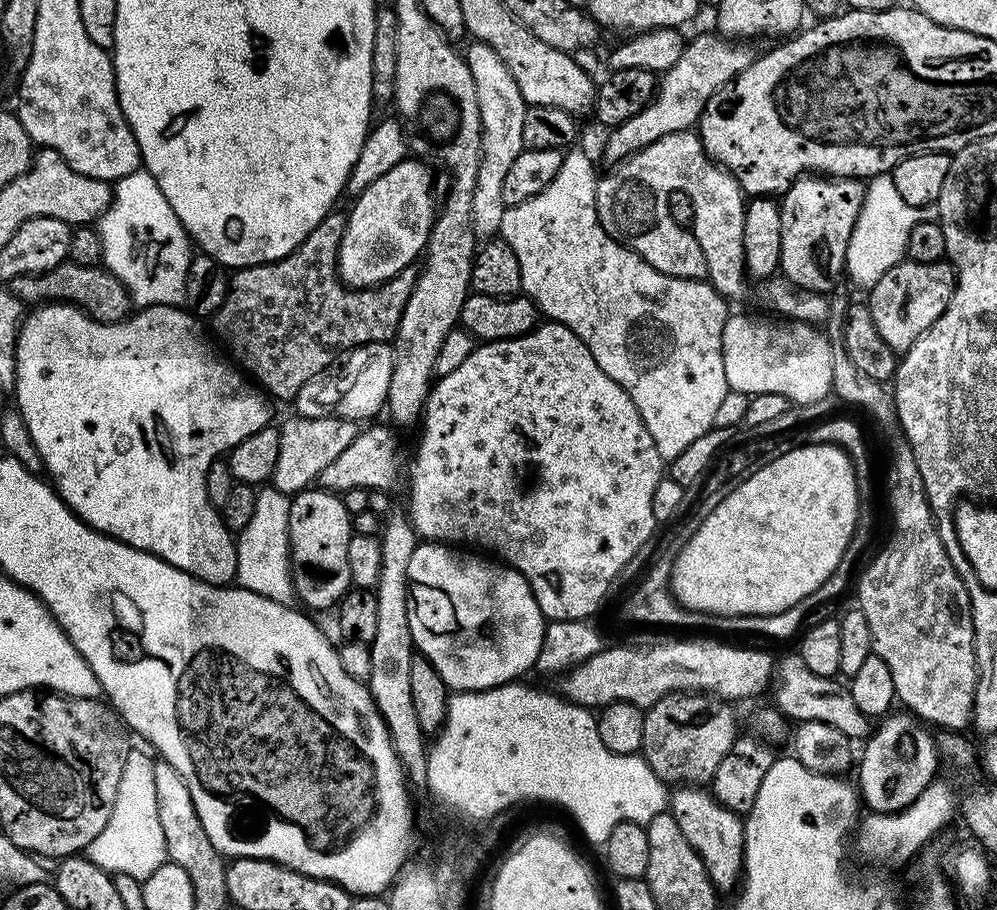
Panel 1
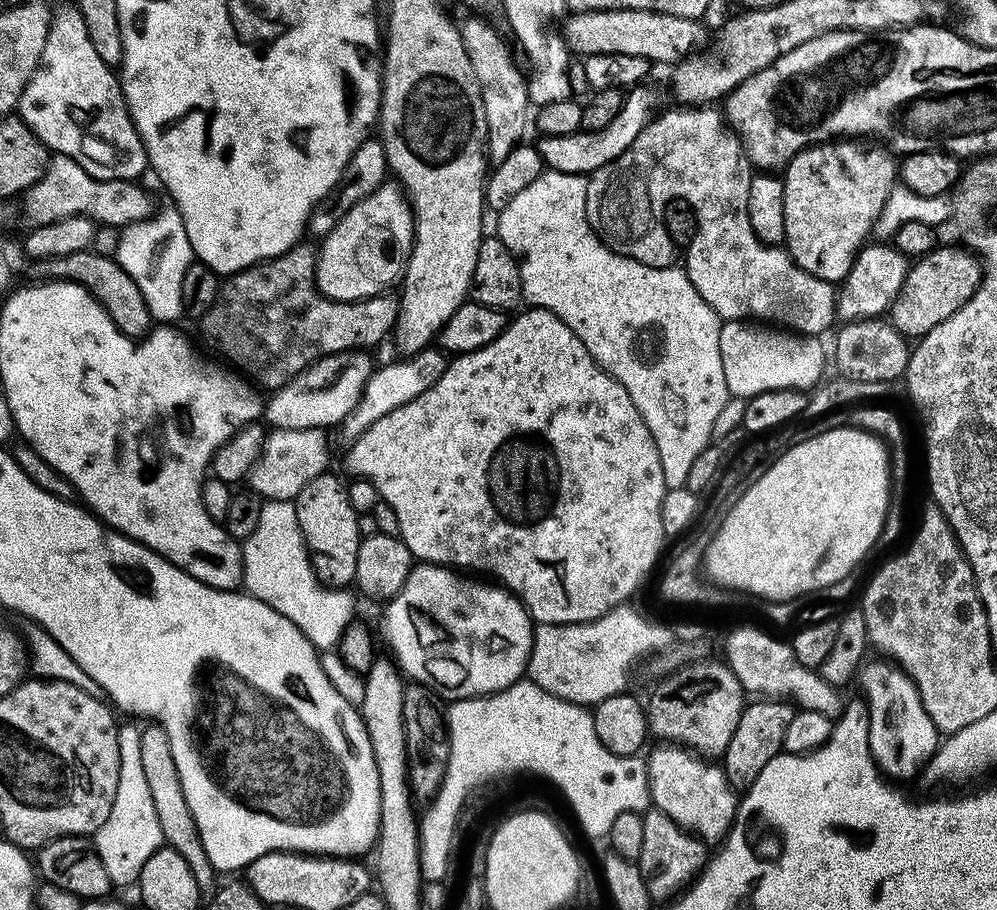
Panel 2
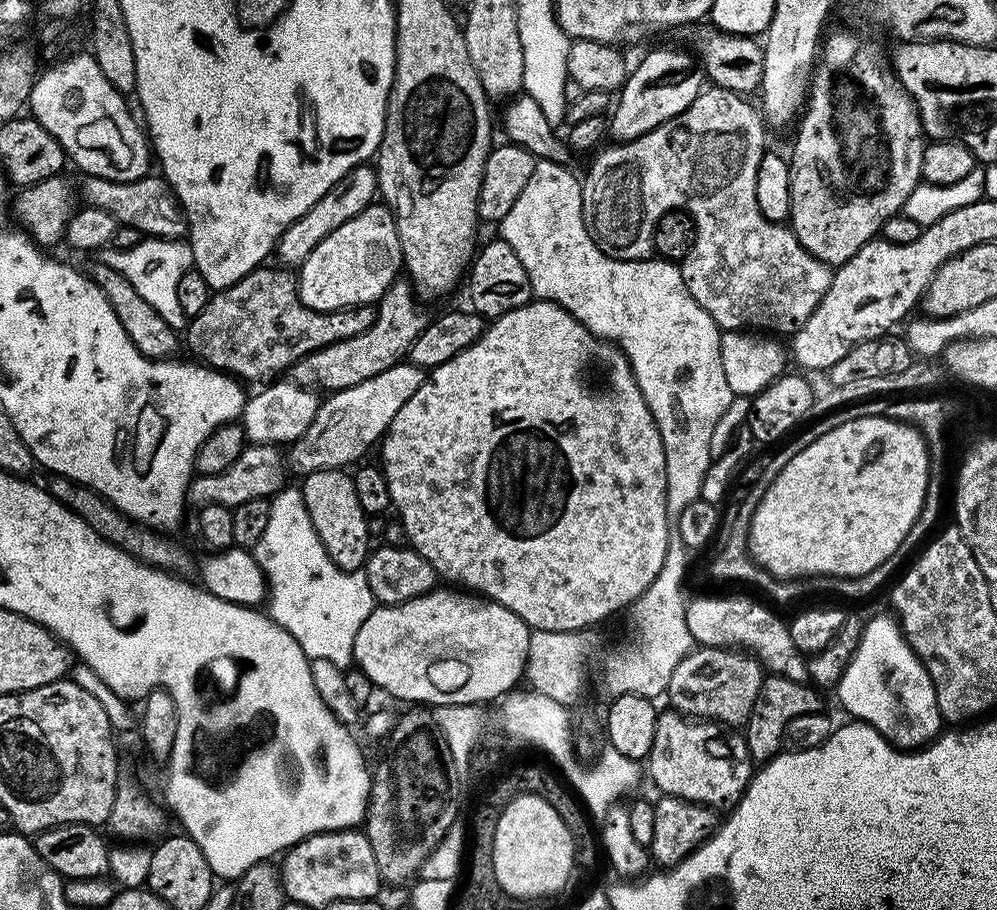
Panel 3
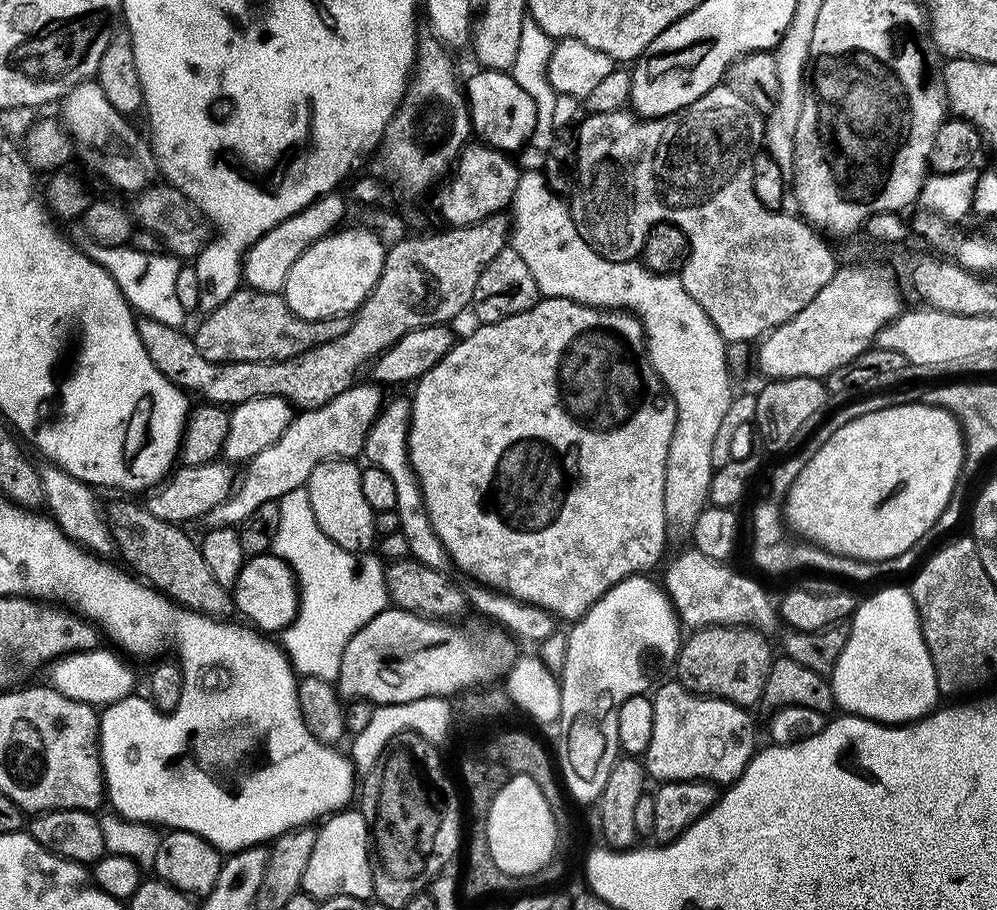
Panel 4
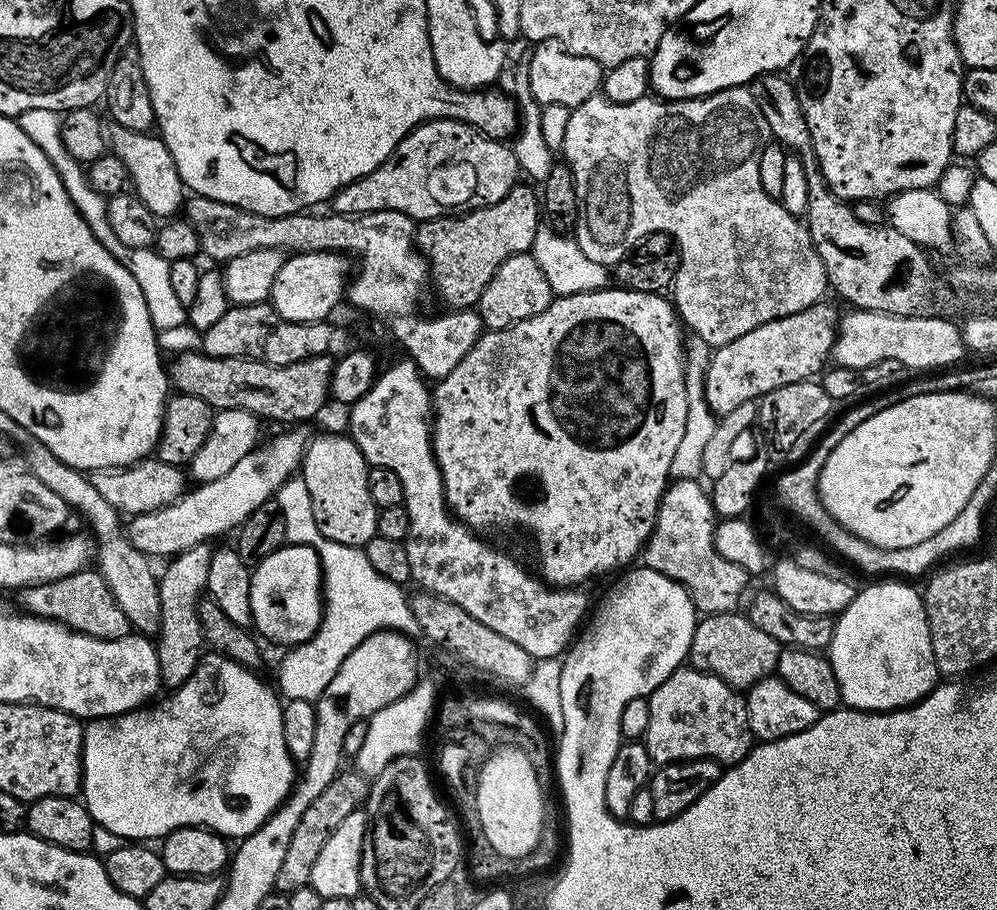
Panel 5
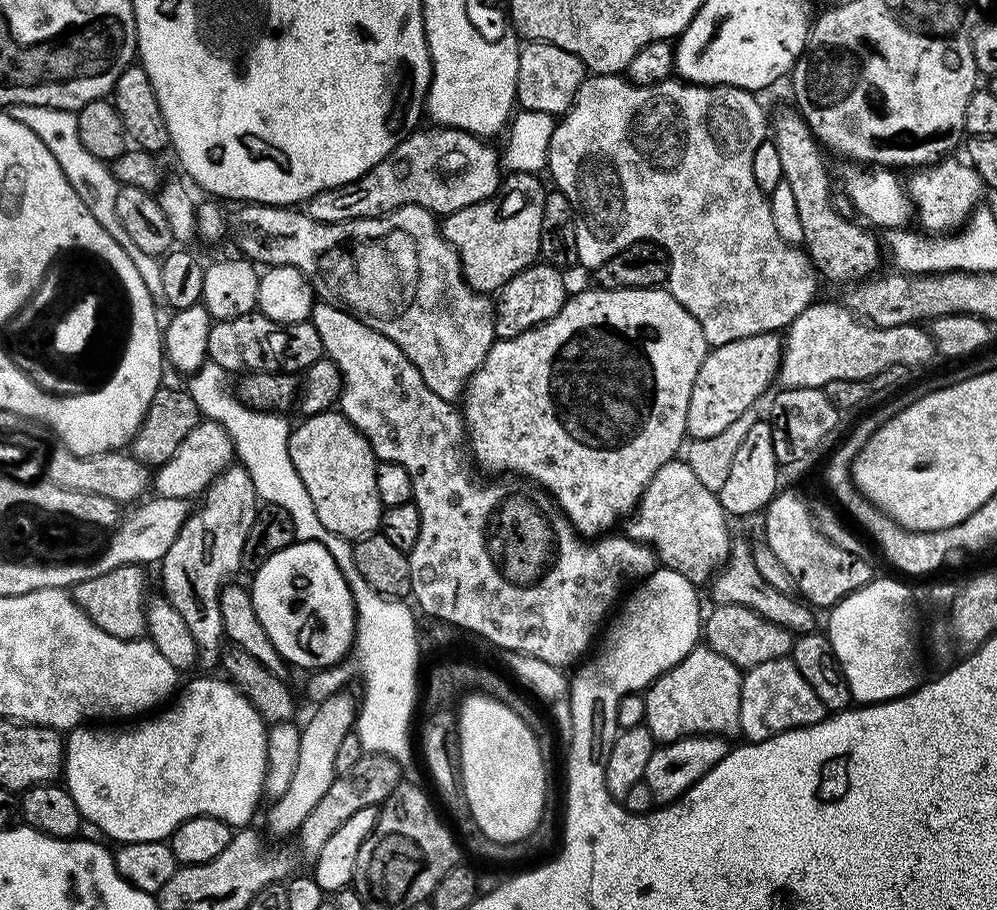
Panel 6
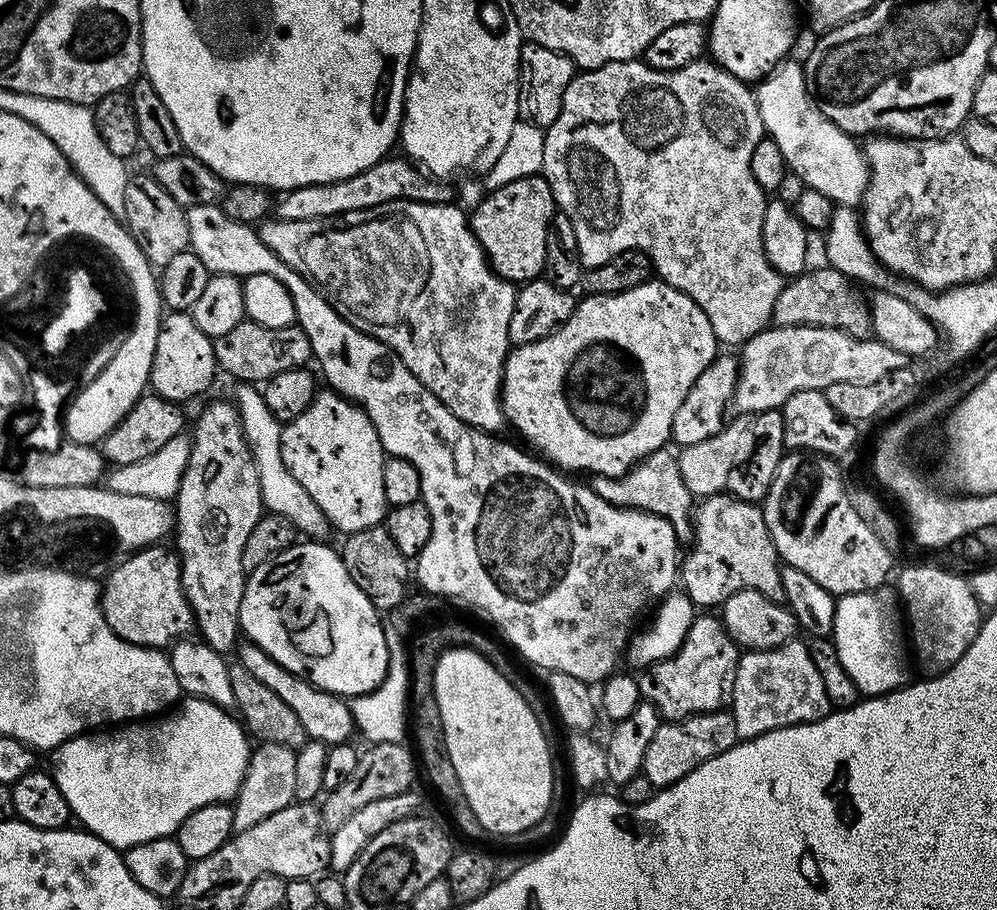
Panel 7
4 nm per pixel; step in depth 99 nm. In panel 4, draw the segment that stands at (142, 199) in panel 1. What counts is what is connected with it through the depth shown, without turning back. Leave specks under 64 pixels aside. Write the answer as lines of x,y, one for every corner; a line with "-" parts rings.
93,243
91,247
87,249
88,256
101,264
110,274
110,278
114,278
114,282
118,282
120,293
140,316
148,316
171,328
180,328
183,325
186,313
174,294
178,270
182,266
177,257
171,254
140,253
129,246
115,248

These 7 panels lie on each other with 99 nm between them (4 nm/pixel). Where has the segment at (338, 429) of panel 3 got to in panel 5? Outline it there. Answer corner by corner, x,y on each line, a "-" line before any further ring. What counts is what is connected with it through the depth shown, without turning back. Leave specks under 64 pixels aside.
284,430
268,445
257,447
242,462
234,465
234,470
222,474
222,478
209,484
200,484
196,489
187,491
179,500
157,512
147,512
131,517
126,524
128,541
149,558
164,556
171,558
180,555
188,548
205,542
212,542
223,532
239,529
244,521
268,500
273,499
280,487
293,479
301,471
304,451
309,437
300,430

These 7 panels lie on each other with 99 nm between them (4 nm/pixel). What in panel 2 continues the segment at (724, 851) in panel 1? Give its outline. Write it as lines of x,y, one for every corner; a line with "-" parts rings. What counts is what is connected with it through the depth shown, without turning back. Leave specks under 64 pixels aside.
660,742
646,756
648,766
648,798
651,807
670,814
678,826
699,836
709,846
719,845
736,822
738,792
726,778
723,767
671,742

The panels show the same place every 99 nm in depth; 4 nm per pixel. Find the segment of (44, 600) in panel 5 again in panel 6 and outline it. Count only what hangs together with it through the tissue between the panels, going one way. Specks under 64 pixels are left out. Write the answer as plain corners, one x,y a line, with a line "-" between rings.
138,564
118,566
118,570
106,570
106,574
98,574
98,578
86,578
86,582
78,582
78,586
71,589
70,595
88,615
90,622
106,630
106,634
119,640
138,640
146,632
144,591
148,588
148,580
144,572
145,569

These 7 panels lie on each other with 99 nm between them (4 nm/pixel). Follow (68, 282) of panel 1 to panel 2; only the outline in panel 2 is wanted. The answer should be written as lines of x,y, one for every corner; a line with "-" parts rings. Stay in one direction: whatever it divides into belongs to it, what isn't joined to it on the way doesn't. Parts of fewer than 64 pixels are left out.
89,250
78,254
55,256
49,260
32,260
29,265
29,281
69,280
71,284
85,288
102,305
104,313
114,321
117,330
123,336
139,341
147,336
153,327
153,318
146,306
146,298
142,298
142,290
138,290
138,282
134,282
134,278
130,278
130,274
126,274
124,267
113,257

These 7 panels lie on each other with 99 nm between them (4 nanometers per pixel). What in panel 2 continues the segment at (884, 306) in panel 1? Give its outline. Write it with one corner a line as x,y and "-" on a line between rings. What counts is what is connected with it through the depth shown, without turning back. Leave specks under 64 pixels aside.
963,246
935,247
909,267
890,309
892,325
905,338
925,336
934,330
934,326
950,318
950,314
957,312
975,294
981,279
981,261
969,249

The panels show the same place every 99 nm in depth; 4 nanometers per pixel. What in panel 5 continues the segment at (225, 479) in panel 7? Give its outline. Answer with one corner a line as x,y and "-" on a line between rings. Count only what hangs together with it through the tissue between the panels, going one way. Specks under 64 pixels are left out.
207,543
188,548
167,561
168,569
159,573
160,631
154,643
160,667
160,683
165,689
175,690
184,685
200,665
205,651
204,627
200,621
200,602
205,595
210,574
213,549

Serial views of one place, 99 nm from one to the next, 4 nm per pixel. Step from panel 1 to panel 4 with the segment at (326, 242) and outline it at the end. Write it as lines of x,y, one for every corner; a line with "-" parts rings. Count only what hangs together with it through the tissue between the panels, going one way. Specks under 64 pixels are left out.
247,286
237,288
222,306
218,306
213,312
203,317
204,321
194,331
194,339
198,346
198,354
202,358
210,358
210,362
221,364
222,362
270,362
271,360
285,360
294,358
314,346
322,346
322,342
334,342
334,338
342,338
346,330
352,325
348,316
331,316
325,320
307,320
298,318
294,310
285,302
279,292
259,292

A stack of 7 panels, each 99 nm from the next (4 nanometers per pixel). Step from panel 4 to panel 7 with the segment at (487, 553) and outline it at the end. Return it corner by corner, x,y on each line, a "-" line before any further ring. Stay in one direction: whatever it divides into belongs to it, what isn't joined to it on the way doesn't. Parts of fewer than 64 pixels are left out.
653,278
642,286
634,286
634,290
626,290
613,296
585,295
583,299
577,303
568,321
560,328
555,328
549,336
538,342
517,344
509,351
504,363
504,382
500,389
500,402
504,406
504,418
510,428
512,424
513,430
525,440
523,443
557,469
568,474
588,472
587,474
598,476
625,476
633,464
654,454
671,441
674,414
678,414
678,406
682,406
682,398
690,394
690,386
694,386
698,374
702,374
702,370
706,370
706,366
710,366
710,362
716,359
718,341
714,334
714,326
710,326
710,318
704,313
702,306
698,306
694,298
682,294
682,290
664,283
659,278

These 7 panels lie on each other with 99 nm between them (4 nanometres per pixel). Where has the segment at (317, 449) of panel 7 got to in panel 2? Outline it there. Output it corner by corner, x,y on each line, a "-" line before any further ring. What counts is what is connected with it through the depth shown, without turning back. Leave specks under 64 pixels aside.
331,471
323,472
314,482
306,482
295,498
298,526
304,536
309,553
321,556
328,567
327,583
335,589
343,589
356,579
354,565
358,560
358,546
362,537
358,532
358,513
350,506
345,481
332,476

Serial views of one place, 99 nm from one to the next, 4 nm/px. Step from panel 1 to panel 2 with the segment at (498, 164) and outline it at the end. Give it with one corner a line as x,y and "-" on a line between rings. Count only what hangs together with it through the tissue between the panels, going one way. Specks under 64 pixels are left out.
480,14
469,17
465,24
459,25
460,37
466,46
466,54
470,54
474,78
478,78
478,86
482,90
482,107
486,109
488,131
488,158
493,165
497,165
525,139
524,131
530,128
528,80
525,73
520,73
520,68
512,57
512,48
504,41
503,34
488,21
491,19

